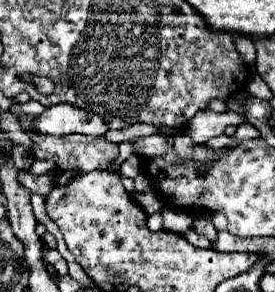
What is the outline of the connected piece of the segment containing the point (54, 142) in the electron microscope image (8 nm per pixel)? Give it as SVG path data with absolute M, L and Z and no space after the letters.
M29 134L37 160L51 160L59 170L77 170L79 174L91 170L105 170L111 160L119 156L119 146L101 138L71 136L41 136Z

